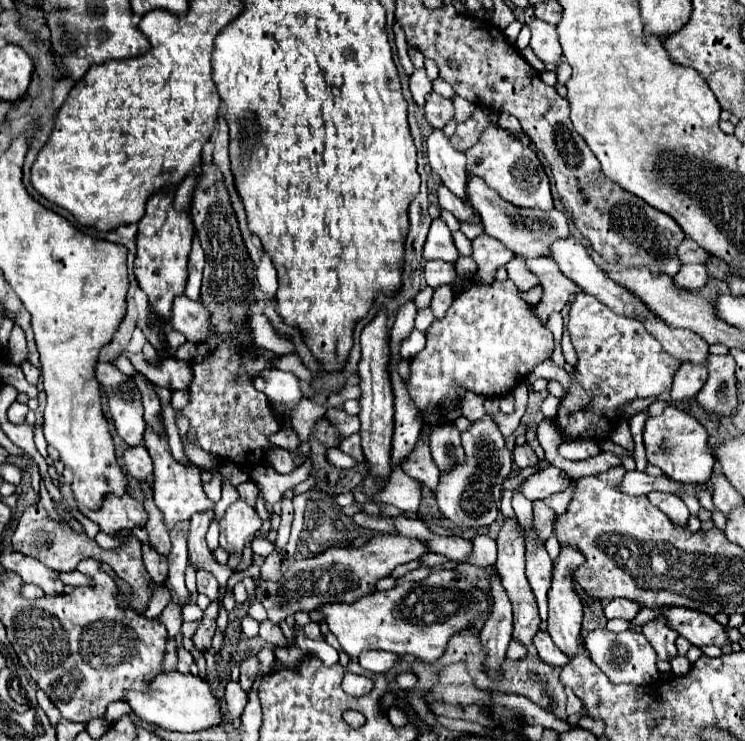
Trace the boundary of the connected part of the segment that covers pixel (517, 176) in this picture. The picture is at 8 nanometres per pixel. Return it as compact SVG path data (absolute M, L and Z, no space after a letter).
M488 126L482 134L476 146L472 146L466 152L466 170L470 176L482 178L492 190L500 194L502 200L518 206L518 208L540 208L540 210L552 210L552 194L548 176L536 156L536 152L530 146L520 144L516 138L508 136L502 128Z

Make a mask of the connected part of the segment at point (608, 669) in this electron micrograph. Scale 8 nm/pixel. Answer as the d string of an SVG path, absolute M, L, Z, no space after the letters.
M594 630L586 638L586 648L590 660L616 684L638 684L638 686L650 686L660 678L660 672L656 668L656 652L650 646L650 642L640 632L620 632L614 634L610 630Z

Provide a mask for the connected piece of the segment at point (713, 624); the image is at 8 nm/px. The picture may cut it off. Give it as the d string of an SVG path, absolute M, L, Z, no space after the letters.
M660 606L658 612L664 616L666 624L672 630L676 630L698 648L710 644L724 646L728 642L726 628L704 612L688 610L684 606Z

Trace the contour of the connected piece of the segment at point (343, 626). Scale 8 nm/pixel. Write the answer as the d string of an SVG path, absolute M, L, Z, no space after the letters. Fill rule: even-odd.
M442 570L422 582L404 582L402 586L368 594L354 604L326 602L308 616L312 622L326 622L348 656L356 658L362 650L388 650L434 662L444 654L450 636L470 622L478 622L484 612L488 612L486 594L472 588L462 574Z

